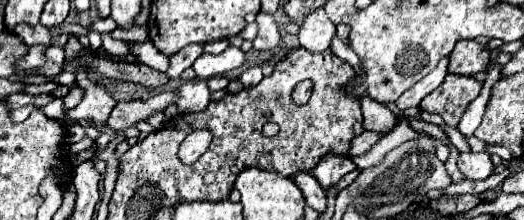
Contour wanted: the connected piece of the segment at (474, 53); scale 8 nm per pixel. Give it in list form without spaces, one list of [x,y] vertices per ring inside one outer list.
[[[461,40],[449,54],[449,72],[473,76],[489,64],[491,50],[475,40]]]

